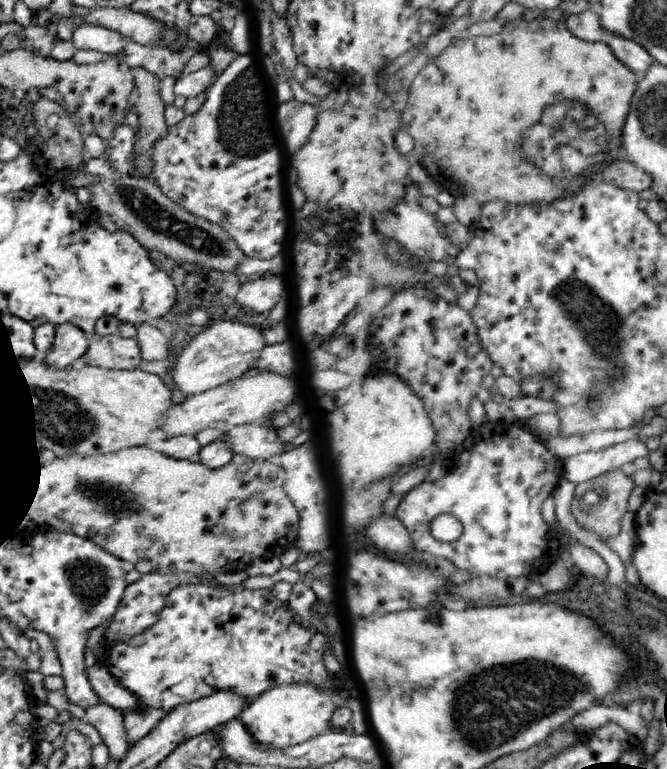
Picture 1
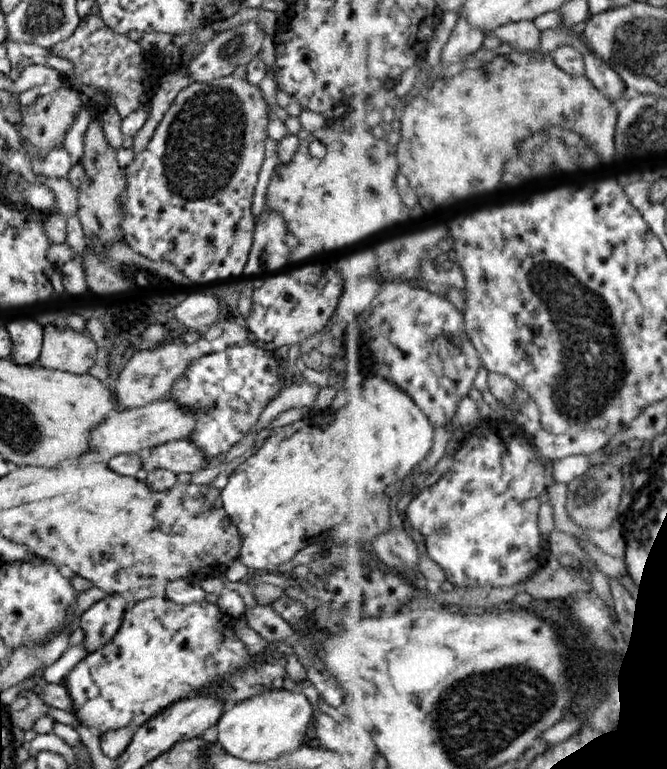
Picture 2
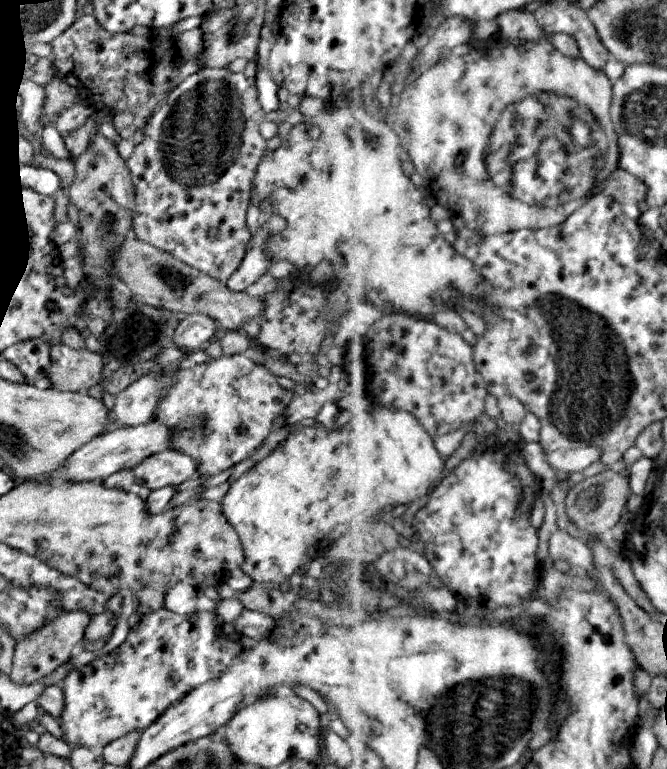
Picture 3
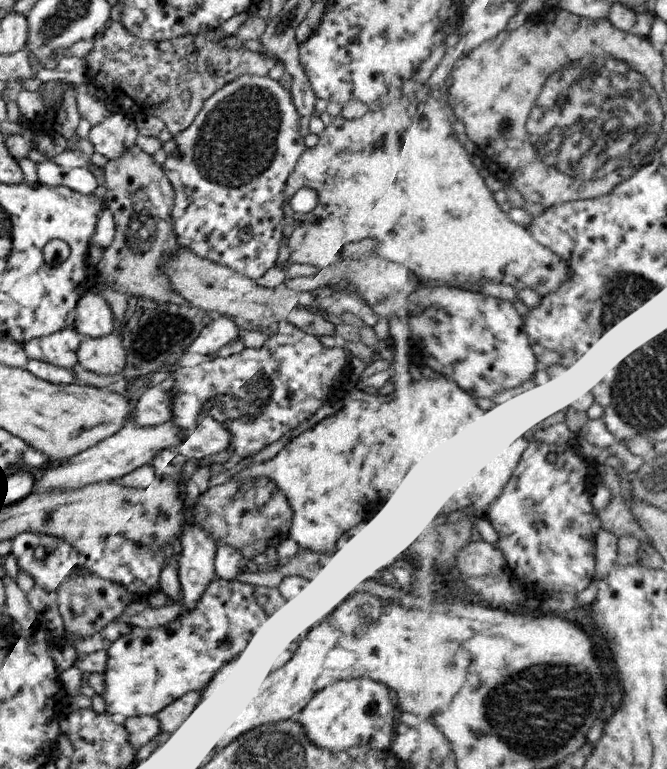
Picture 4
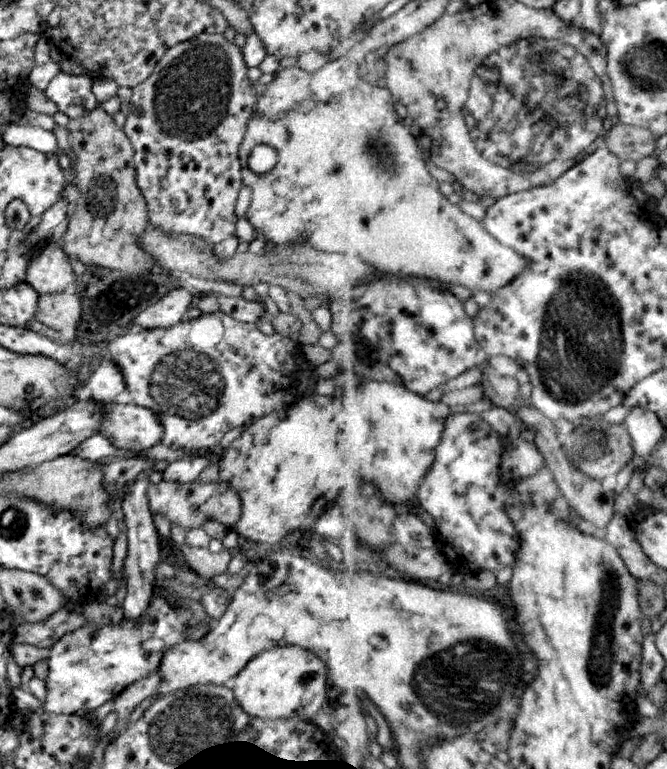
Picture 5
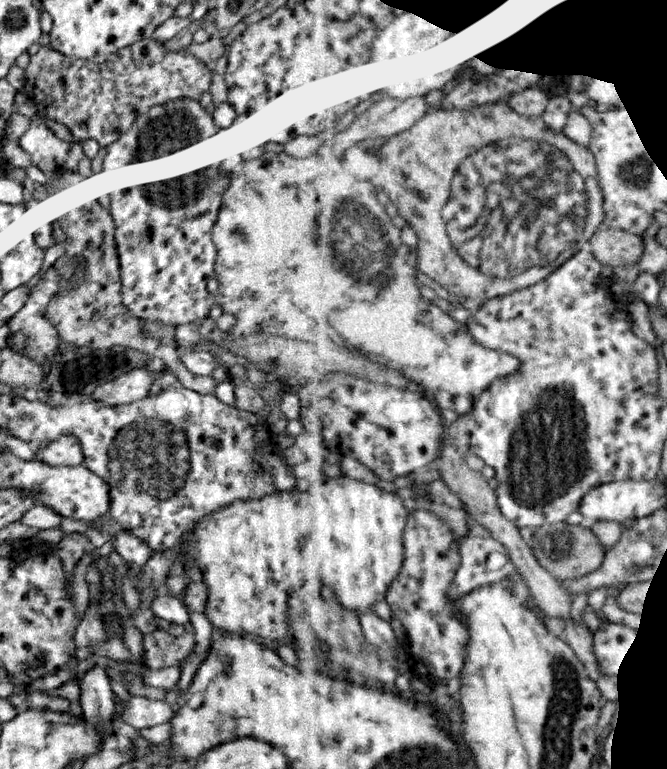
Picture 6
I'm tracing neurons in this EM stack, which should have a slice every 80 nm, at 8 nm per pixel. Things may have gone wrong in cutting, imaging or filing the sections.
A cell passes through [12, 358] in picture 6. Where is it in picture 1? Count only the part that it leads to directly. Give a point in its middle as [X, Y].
[110, 352]

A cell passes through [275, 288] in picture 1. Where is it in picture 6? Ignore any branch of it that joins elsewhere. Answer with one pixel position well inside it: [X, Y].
[133, 386]

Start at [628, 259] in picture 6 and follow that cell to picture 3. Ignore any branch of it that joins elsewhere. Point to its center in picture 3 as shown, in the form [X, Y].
[622, 186]

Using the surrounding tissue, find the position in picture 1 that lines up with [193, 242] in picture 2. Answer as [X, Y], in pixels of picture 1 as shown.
[240, 201]

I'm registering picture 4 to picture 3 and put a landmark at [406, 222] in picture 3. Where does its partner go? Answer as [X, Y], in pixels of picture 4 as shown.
[457, 193]

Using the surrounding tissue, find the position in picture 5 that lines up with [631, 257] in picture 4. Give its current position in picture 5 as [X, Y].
[574, 248]

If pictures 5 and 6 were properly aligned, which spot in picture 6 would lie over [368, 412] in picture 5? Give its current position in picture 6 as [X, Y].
[332, 502]

